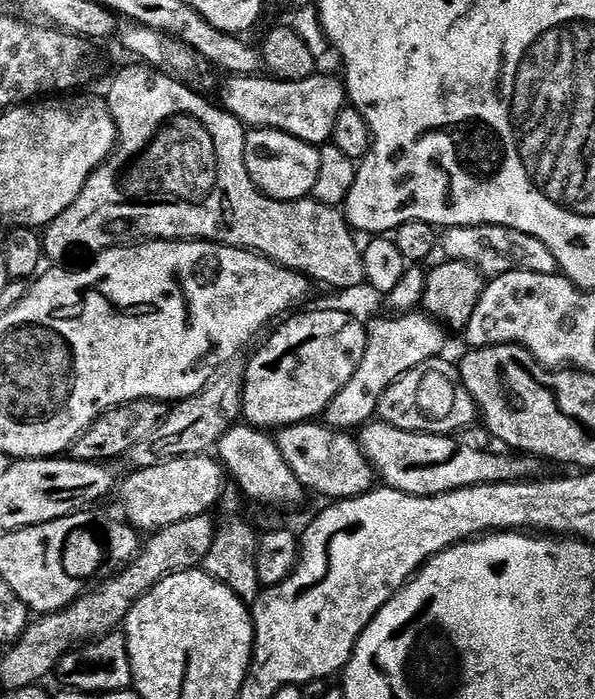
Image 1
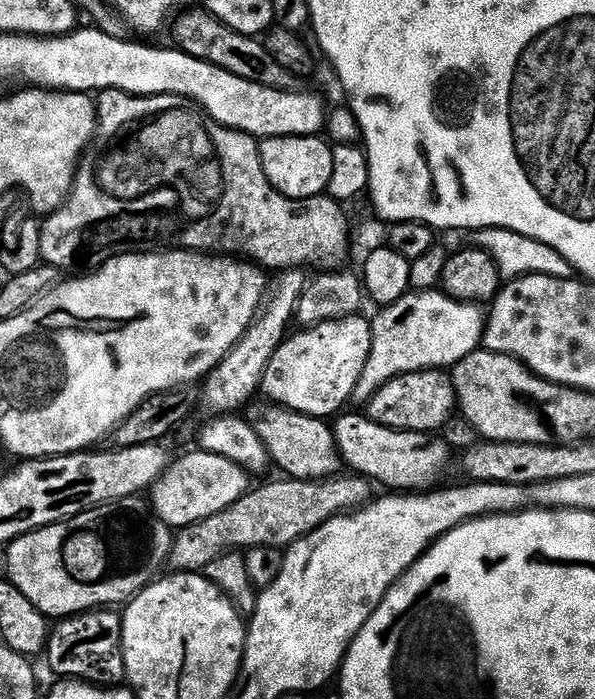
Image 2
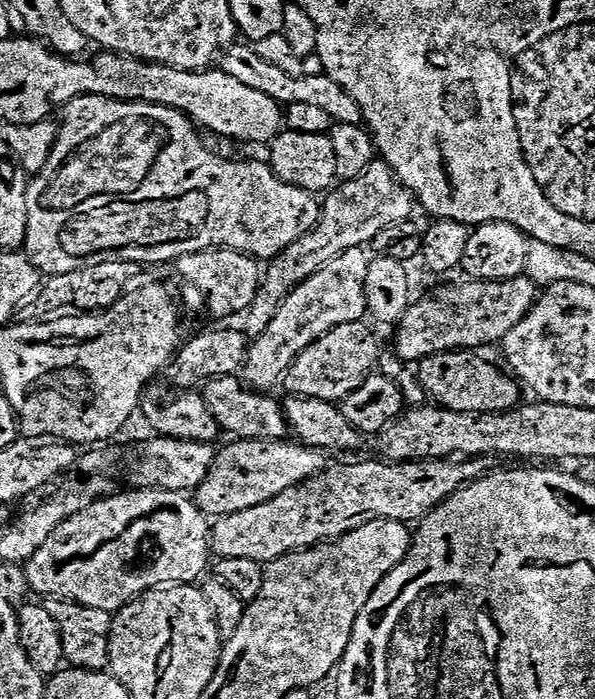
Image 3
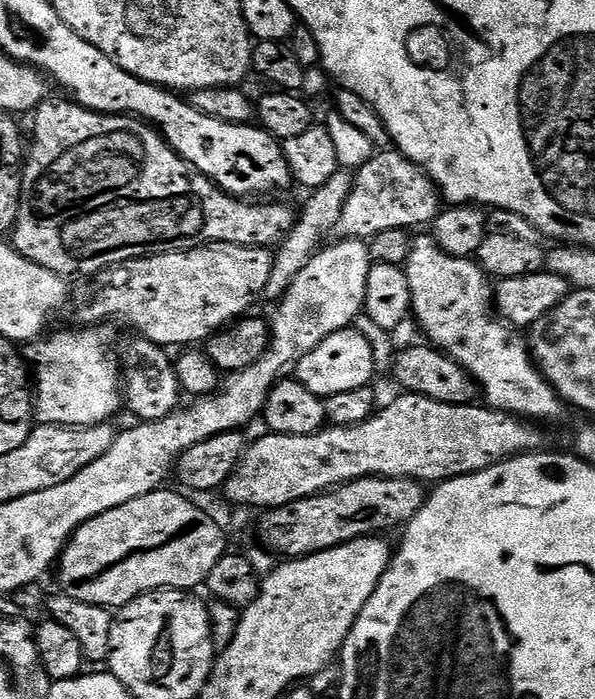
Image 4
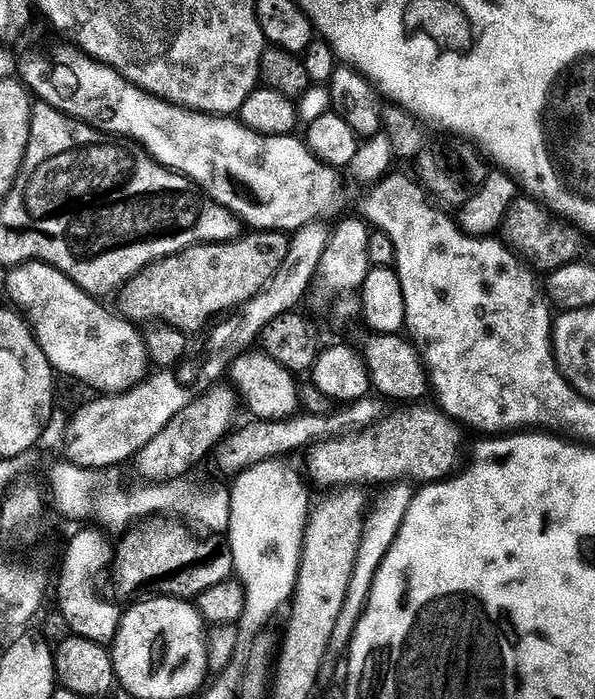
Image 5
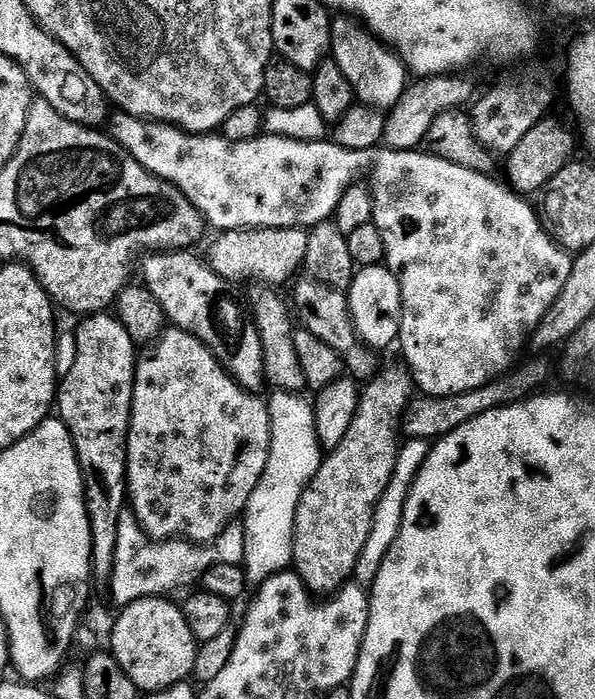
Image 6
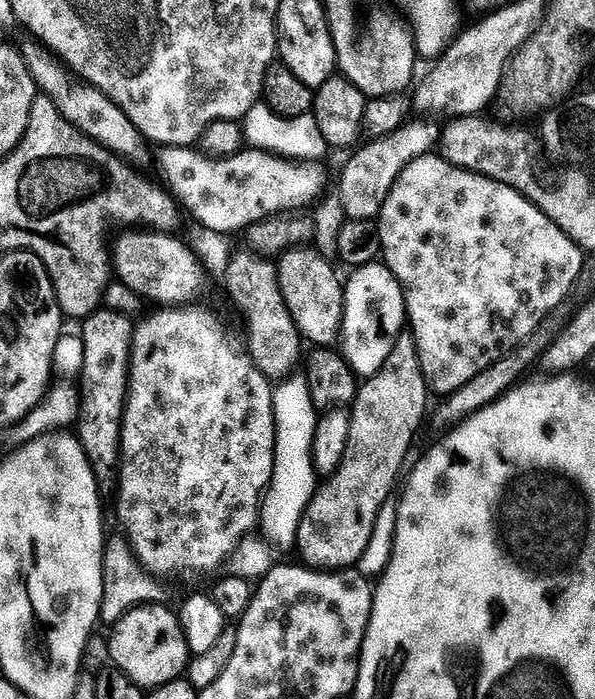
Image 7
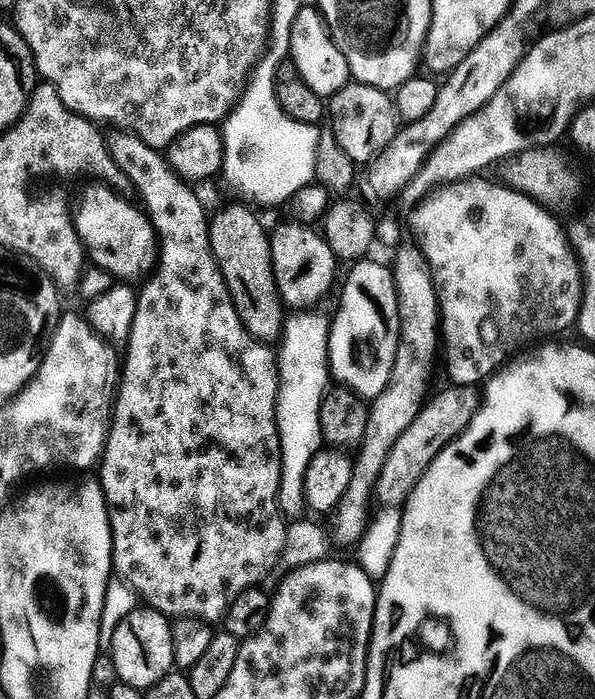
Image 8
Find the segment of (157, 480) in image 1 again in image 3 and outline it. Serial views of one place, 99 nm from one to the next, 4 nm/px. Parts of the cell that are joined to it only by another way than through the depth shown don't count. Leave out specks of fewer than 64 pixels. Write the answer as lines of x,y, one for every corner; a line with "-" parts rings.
241,439
239,442
232,443
234,444
230,445
225,452
222,452
222,455
217,459
216,467
208,475
206,482
202,482
202,486
196,489
194,493
197,506
210,518
238,514
242,510
250,510
256,506
262,506
263,503
278,498
286,490
306,483
311,476
319,476
326,468
326,463
324,464
324,460
326,460
325,453
299,442
288,444
289,442
284,440

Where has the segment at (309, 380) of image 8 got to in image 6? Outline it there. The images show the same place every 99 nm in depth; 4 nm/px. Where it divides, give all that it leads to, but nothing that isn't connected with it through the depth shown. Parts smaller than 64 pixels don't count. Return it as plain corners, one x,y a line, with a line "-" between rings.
294,392
271,393
272,400
267,401
268,417
272,420
272,434
268,446
268,460
264,463
264,472
260,481
252,488
248,505
242,513
242,527
245,534
245,556
242,563
245,577
249,581
263,582
271,576
277,576
292,564
292,537
296,521
296,507
302,494
308,489
308,483
320,469
322,445
316,434
316,413
313,405
303,399
303,395

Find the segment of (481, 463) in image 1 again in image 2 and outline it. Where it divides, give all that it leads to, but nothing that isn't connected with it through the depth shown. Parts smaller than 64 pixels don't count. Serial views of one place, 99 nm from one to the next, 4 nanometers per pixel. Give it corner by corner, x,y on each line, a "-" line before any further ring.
367,415
335,417
334,431
340,459
348,464
353,473
367,476
379,484
386,484
390,490
424,490
444,472
448,464
448,444
435,440
435,435
427,432
408,432
390,429
372,421

